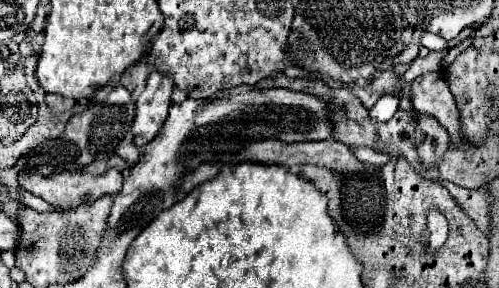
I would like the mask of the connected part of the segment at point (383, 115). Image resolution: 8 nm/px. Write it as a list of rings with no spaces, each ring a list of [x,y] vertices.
[[[383,95],[371,109],[369,109],[369,115],[373,121],[389,121],[395,111],[399,109],[399,97],[393,97],[393,95]]]

